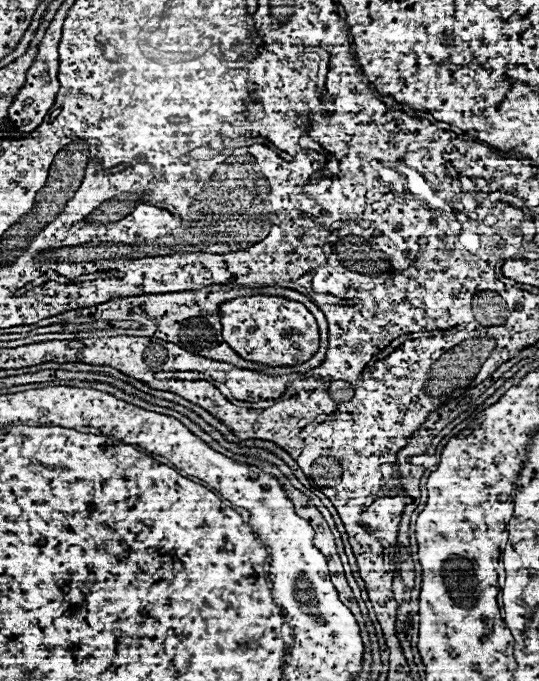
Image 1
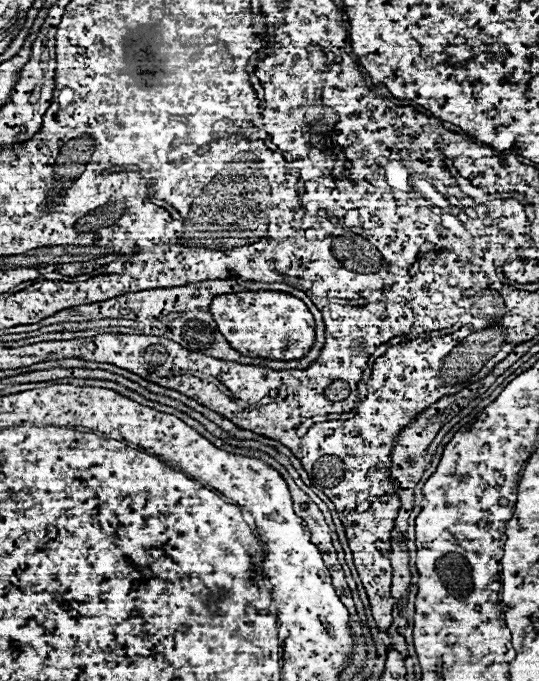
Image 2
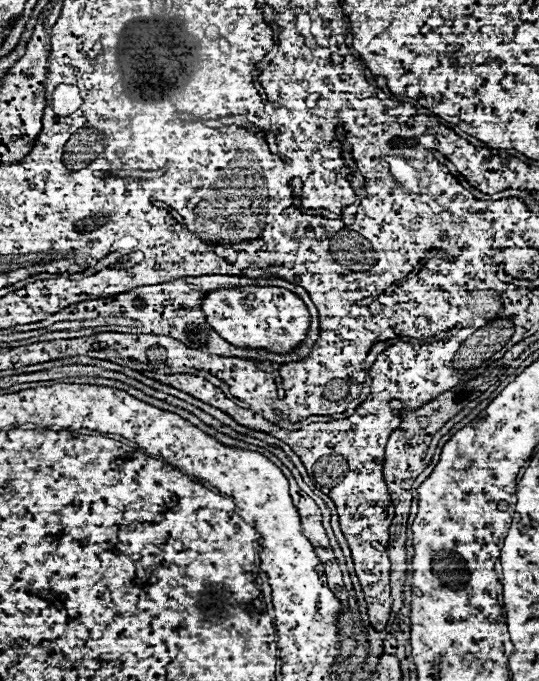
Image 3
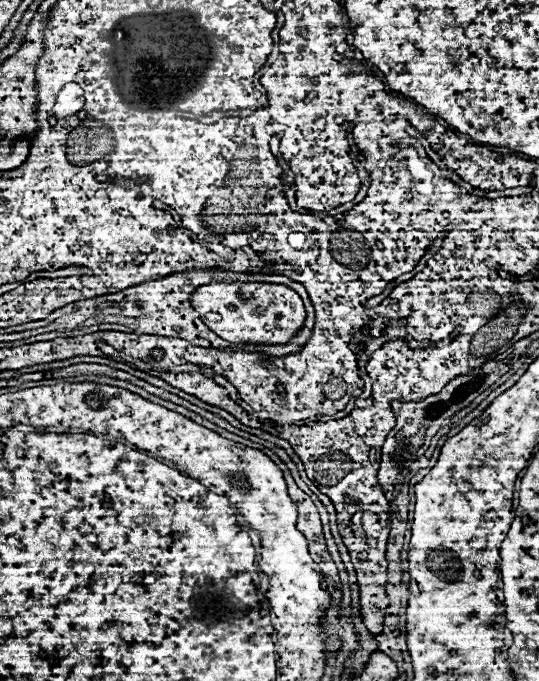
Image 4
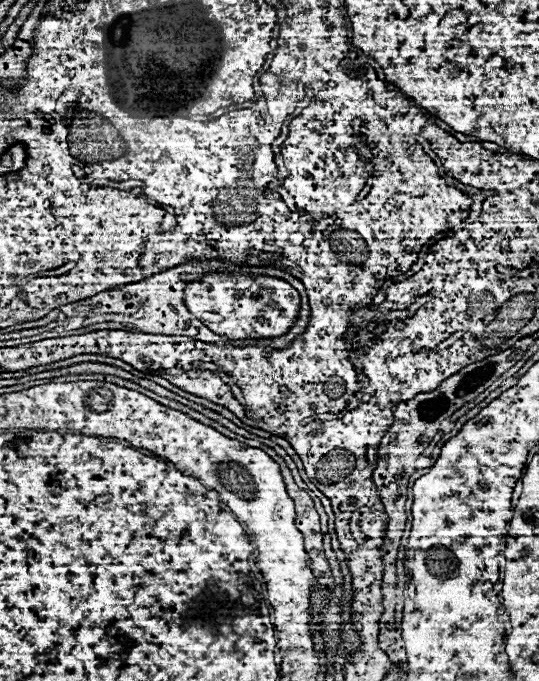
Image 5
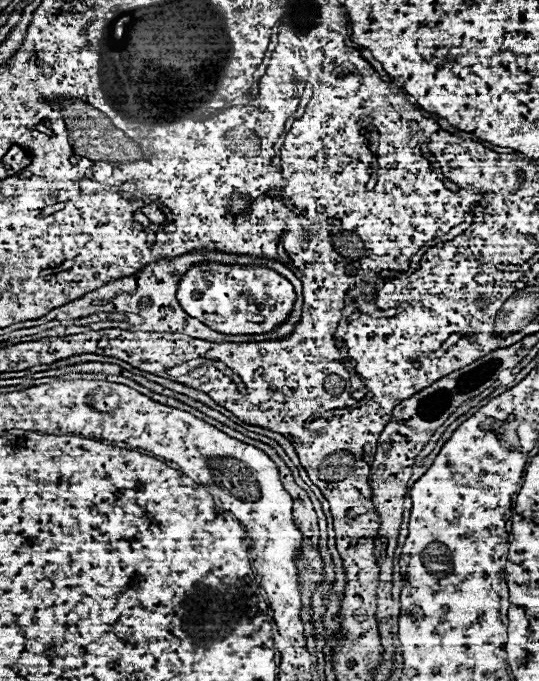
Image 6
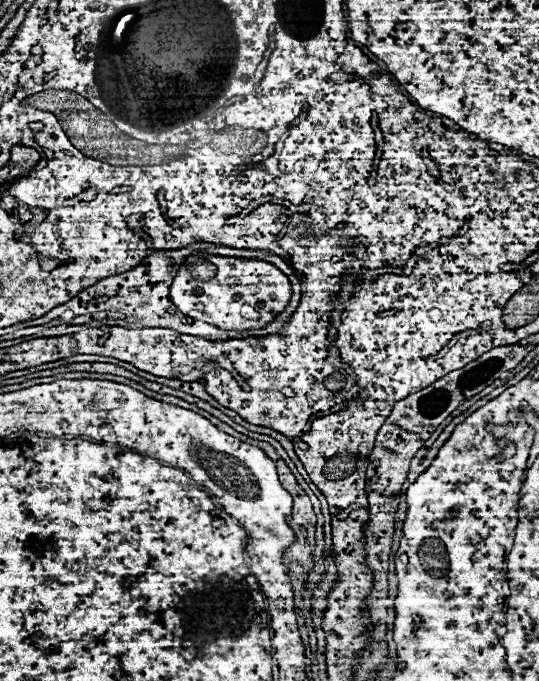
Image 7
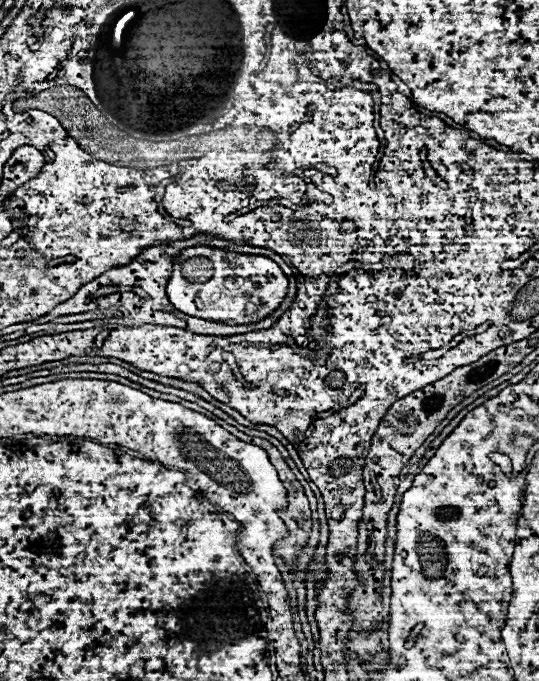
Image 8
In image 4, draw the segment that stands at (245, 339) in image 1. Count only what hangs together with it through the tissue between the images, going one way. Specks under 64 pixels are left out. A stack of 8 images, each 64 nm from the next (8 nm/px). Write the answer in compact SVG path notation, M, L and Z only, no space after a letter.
M218 282L198 288L192 294L192 306L200 312L204 324L232 344L288 344L304 328L306 308L302 298L280 284L260 282Z

